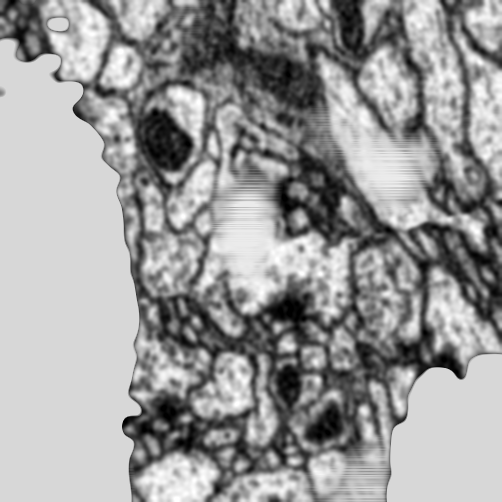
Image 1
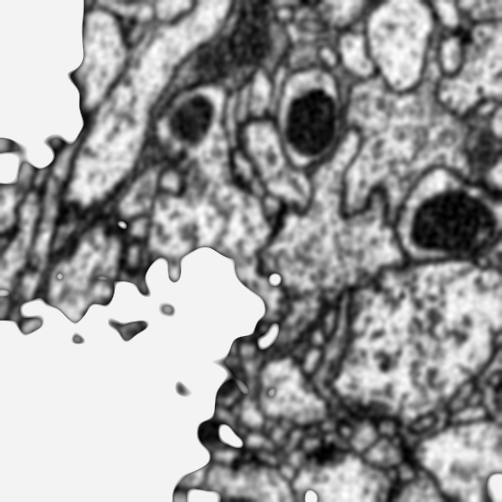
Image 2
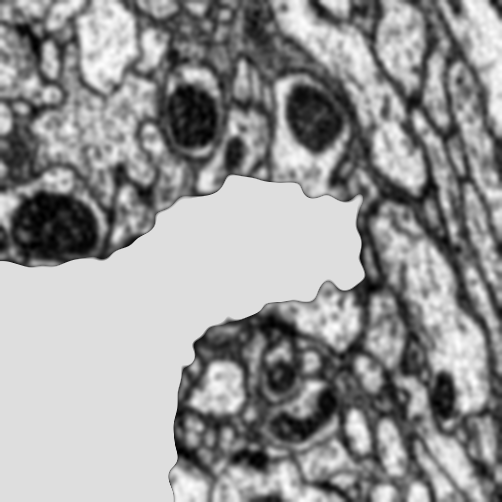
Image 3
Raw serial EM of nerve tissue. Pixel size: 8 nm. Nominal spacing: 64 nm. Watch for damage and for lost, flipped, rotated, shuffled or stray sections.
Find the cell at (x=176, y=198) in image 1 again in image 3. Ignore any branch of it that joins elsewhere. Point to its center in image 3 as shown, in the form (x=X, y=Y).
(x=247, y=141)

